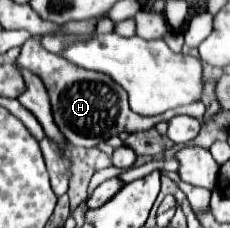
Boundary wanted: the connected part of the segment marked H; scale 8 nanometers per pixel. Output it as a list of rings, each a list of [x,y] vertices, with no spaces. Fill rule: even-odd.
[[[33,36],[21,46],[17,66],[33,70],[33,74],[37,74],[43,80],[43,84],[49,92],[49,98],[51,98],[55,124],[59,126],[63,136],[73,146],[83,146],[83,148],[97,146],[97,144],[109,140],[111,136],[115,136],[115,128],[117,128],[117,134],[121,134],[121,132],[131,134],[131,132],[151,130],[157,122],[169,120],[177,114],[187,114],[187,116],[195,116],[195,118],[203,118],[203,114],[205,114],[203,102],[195,102],[193,106],[181,106],[175,112],[165,112],[159,116],[135,114],[129,108],[127,92],[121,86],[117,86],[113,82],[113,78],[109,78],[107,74],[101,74],[101,72],[85,70],[81,66],[73,66],[71,62],[63,62],[61,56],[51,54],[41,46],[41,36]],[[115,90],[117,90],[117,94],[115,94]]]

